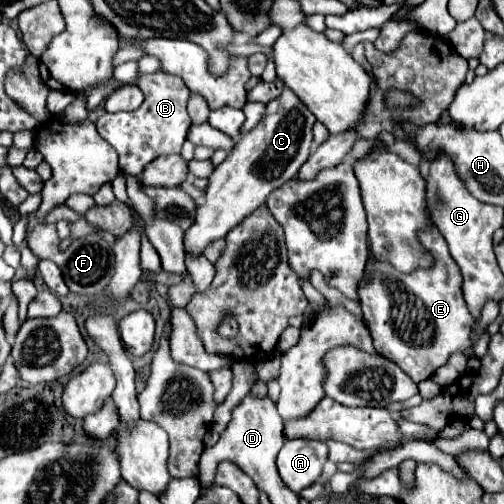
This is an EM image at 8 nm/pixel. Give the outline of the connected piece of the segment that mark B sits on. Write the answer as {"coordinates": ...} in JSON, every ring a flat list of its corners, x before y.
{"coordinates":[[154,72,142,74,144,86,144,104,134,112,116,112,102,114,96,122,102,138,118,152,120,168,128,174,142,174,148,162,156,160,162,154,180,152,182,142,186,140,190,128,190,116,186,112,186,102,190,90,180,82,180,78,172,78,172,74]]}

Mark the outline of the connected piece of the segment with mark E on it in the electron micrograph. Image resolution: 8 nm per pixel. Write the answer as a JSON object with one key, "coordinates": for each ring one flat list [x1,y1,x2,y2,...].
{"coordinates":[[430,226,420,232,420,242,434,256,432,268,400,274,388,262,376,262,370,256,366,266,370,278,358,290,364,322,372,332,376,352,396,362,416,384,430,378,454,352,472,358,470,332,474,326,474,318,462,298,462,274,448,252,444,236]]}

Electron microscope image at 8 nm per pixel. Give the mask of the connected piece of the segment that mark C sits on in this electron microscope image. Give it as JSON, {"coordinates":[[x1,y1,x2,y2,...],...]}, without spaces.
{"coordinates":[[286,86,278,98,266,104,266,112,260,122,240,136,228,158,216,166,214,174,208,178,210,184,206,188,206,200,196,210,196,222,184,234,184,244,190,254,202,254,206,244,224,238,232,226,262,206,272,190,298,174,300,166,310,156,314,122,314,114]]}

